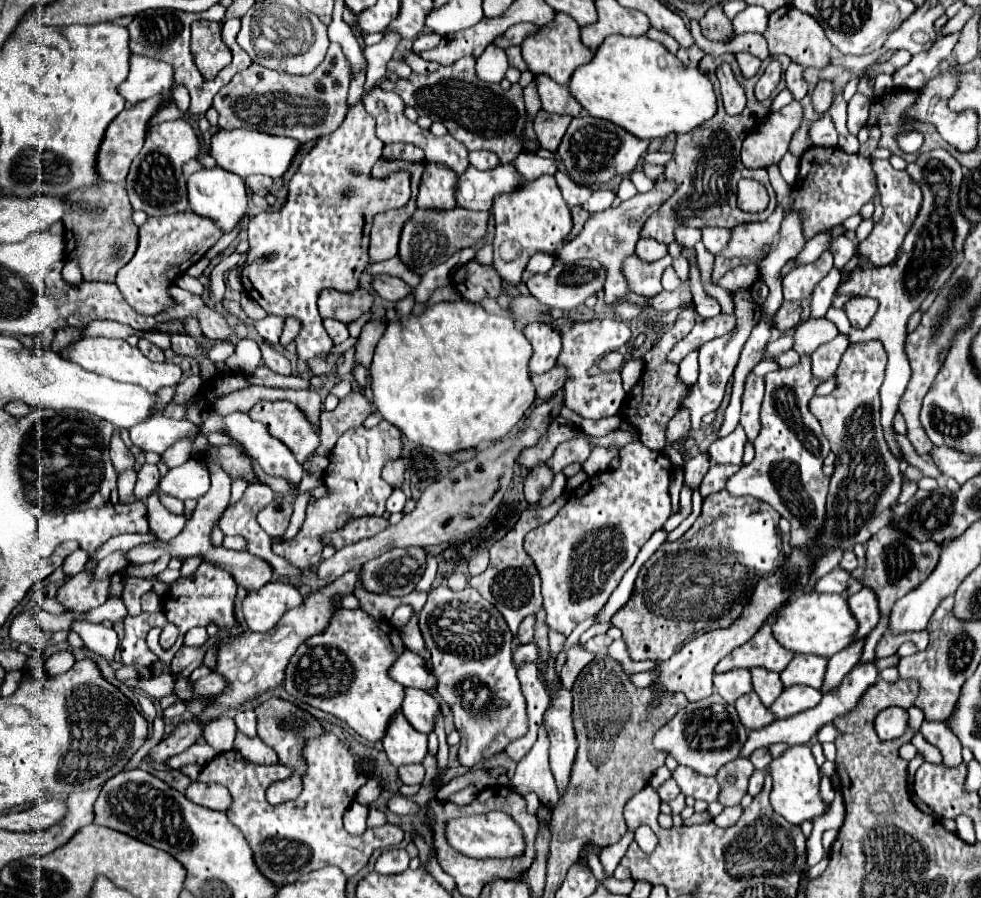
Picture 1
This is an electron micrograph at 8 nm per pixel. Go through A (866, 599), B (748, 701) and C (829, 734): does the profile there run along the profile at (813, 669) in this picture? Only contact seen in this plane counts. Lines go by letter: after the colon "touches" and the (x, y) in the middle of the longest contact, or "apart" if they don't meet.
A: apart
B: apart
C: apart

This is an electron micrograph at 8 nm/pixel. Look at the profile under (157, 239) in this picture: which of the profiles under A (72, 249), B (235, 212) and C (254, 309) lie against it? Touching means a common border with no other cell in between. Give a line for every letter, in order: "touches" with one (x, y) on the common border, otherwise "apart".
A: touches (131, 257)
B: touches (208, 219)
C: apart

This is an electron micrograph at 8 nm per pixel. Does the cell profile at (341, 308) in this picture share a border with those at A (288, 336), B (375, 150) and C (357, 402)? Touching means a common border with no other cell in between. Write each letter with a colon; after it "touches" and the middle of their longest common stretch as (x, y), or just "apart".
A: apart
B: touches (327, 288)
C: apart

